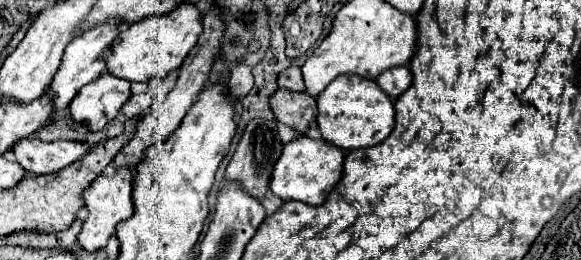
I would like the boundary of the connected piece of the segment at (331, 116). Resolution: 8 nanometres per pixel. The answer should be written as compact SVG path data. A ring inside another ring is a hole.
M407 65L393 67L383 71L375 81L361 79L359 75L339 75L317 95L317 111L319 111L317 125L325 141L341 147L343 151L351 151L359 147L373 147L393 131L395 127L393 101L411 87L413 73Z

